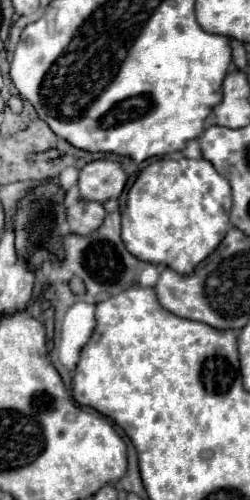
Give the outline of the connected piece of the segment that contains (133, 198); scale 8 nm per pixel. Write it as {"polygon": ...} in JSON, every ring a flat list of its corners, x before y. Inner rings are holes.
{"polygon":[[158,159,140,171,128,191,122,241,134,257,188,275,224,239,230,225,230,205,230,181,218,175,210,161]]}

